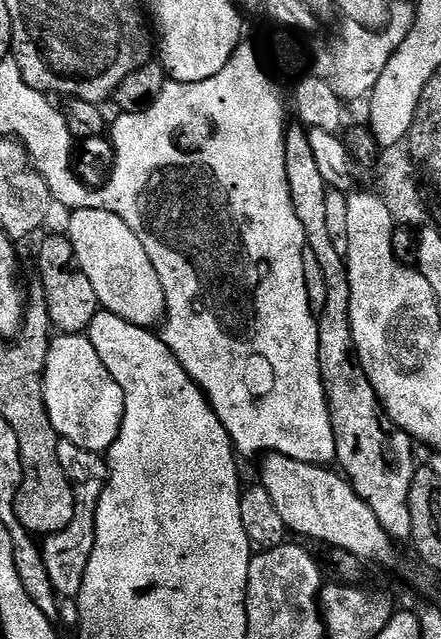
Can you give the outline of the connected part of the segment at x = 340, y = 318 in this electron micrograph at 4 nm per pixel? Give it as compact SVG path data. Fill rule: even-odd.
M293 122L286 127L285 130L285 161L287 162L287 182L291 190L291 202L295 206L295 214L299 218L299 222L303 222L305 227L305 242L308 251L317 259L317 264L321 267L321 272L325 275L325 305L319 308L319 370L321 371L321 382L325 386L325 401L329 403L329 417L331 418L331 426L336 436L349 436L349 449L355 450L355 464L357 460L357 480L355 479L355 487L359 498L363 498L367 502L367 506L371 506L371 510L375 510L375 518L379 518L379 522L387 530L387 534L391 537L397 532L395 524L401 522L403 526L411 526L411 510L403 508L403 502L409 502L409 498L403 498L403 494L409 494L411 490L411 478L415 471L415 463L413 464L413 447L414 441L407 435L403 429L399 429L399 434L391 434L387 438L393 438L393 452L385 452L389 454L389 458L395 460L395 470L391 468L391 472L385 468L383 462L383 438L385 432L381 432L383 428L387 428L387 418L389 415L385 413L381 407L375 390L371 386L371 382L367 378L367 374L362 368L357 372L353 372L355 366L347 364L347 352L351 353L351 360L357 360L357 353L353 351L353 331L351 330L351 322L349 321L349 272L345 269L345 257L340 256L331 244L330 235L327 234L326 225L326 203L327 196L331 191L330 187L325 184L323 177L319 174L318 163L315 162L313 151L311 151L311 142L309 141L309 133L300 123ZM375 414L383 414L383 418L375 418Z

